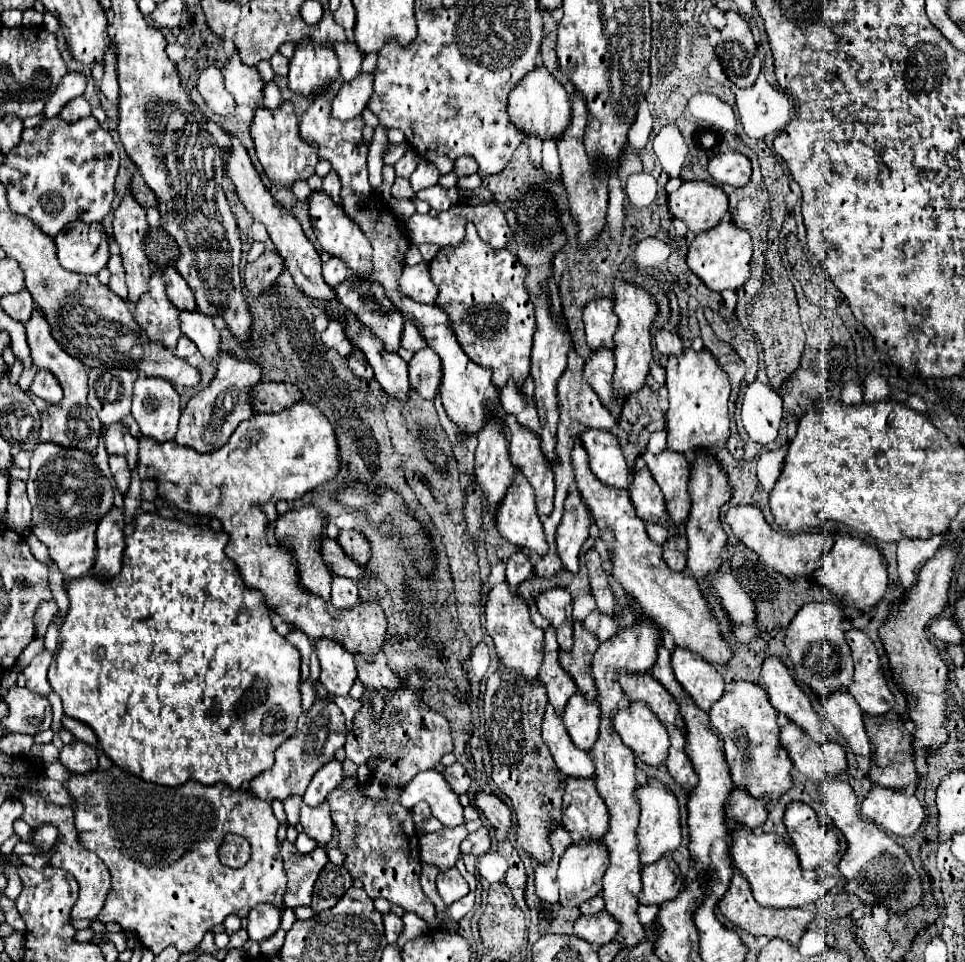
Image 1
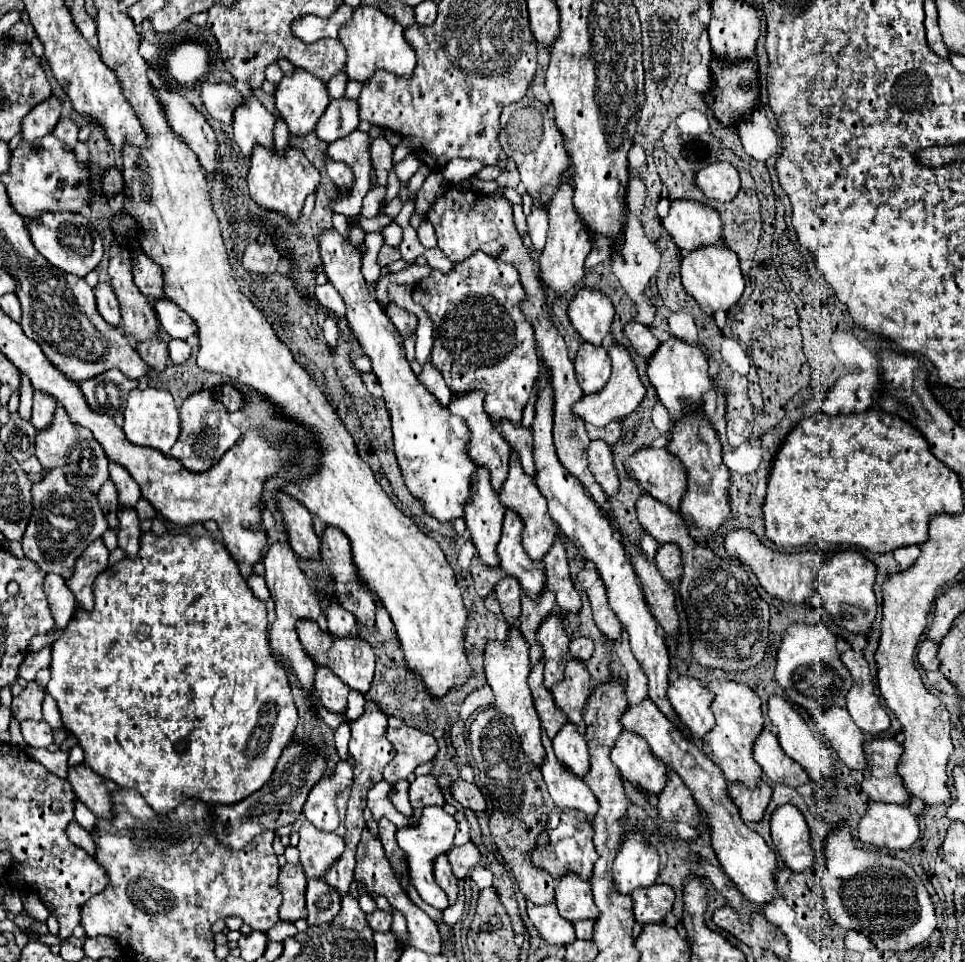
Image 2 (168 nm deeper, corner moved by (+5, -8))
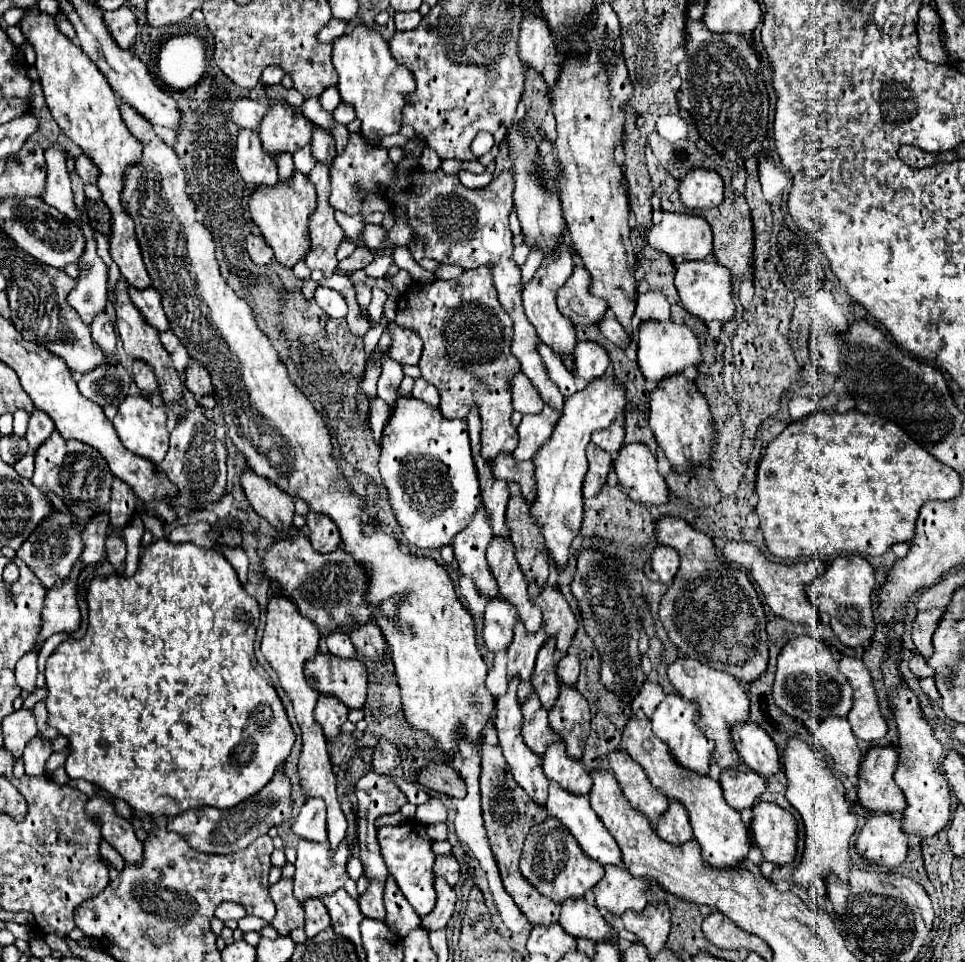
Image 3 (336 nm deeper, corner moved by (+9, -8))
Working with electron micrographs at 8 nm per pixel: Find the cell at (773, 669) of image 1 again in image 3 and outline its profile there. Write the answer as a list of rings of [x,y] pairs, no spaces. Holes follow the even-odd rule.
[[[794,735],[786,739],[784,773],[788,779],[786,799],[802,815],[806,825],[806,851],[800,867],[792,875],[794,881],[812,885],[816,877],[826,879],[830,873],[834,873],[840,881],[846,881],[850,869],[848,843],[856,829],[856,817],[852,817],[850,805],[844,799],[844,783],[836,779],[836,773],[828,767],[820,749],[814,749],[810,743]]]

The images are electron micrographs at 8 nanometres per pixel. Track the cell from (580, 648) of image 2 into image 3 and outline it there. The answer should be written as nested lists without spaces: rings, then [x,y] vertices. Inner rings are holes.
[[[566,653],[560,661],[558,661],[558,677],[562,677],[562,683],[566,685],[574,685],[580,673],[580,659],[578,653]]]

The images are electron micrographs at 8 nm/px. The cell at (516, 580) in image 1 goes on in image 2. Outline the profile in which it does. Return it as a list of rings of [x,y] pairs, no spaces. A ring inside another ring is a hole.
[[[504,577],[494,587],[494,595],[500,603],[500,609],[504,613],[506,623],[512,625],[520,617],[520,595],[522,595],[522,591],[518,591],[518,583],[514,583],[514,579]]]

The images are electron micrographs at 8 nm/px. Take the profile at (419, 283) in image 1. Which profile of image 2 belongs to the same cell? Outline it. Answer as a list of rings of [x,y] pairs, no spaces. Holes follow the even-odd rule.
[[[390,303],[390,305],[386,307],[386,315],[390,317],[390,321],[392,321],[392,323],[394,323],[394,327],[400,331],[400,335],[402,335],[402,337],[414,335],[416,325],[418,325],[416,315],[412,315],[412,313],[408,313],[408,311],[404,311],[404,309],[396,307],[394,303]]]

